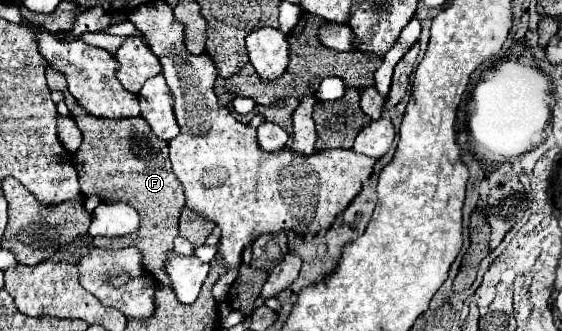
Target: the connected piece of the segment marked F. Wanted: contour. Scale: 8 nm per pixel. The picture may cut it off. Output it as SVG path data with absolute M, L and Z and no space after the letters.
M47 66L45 76L51 91L63 93L67 108L71 110L77 126L83 132L83 144L75 152L75 160L81 166L79 170L81 192L85 196L99 196L101 202L107 202L107 204L125 202L133 206L141 216L141 228L135 234L117 236L117 238L99 236L99 238L93 238L93 246L99 246L105 250L121 250L127 246L135 246L143 254L141 258L143 268L149 270L157 282L165 282L169 286L171 280L165 274L163 266L165 266L167 252L173 250L173 240L179 236L179 216L185 206L185 194L183 194L181 182L177 180L171 168L167 142L157 138L141 116L109 120L109 118L93 118L85 114L77 106L77 100L71 98L62 73Z

